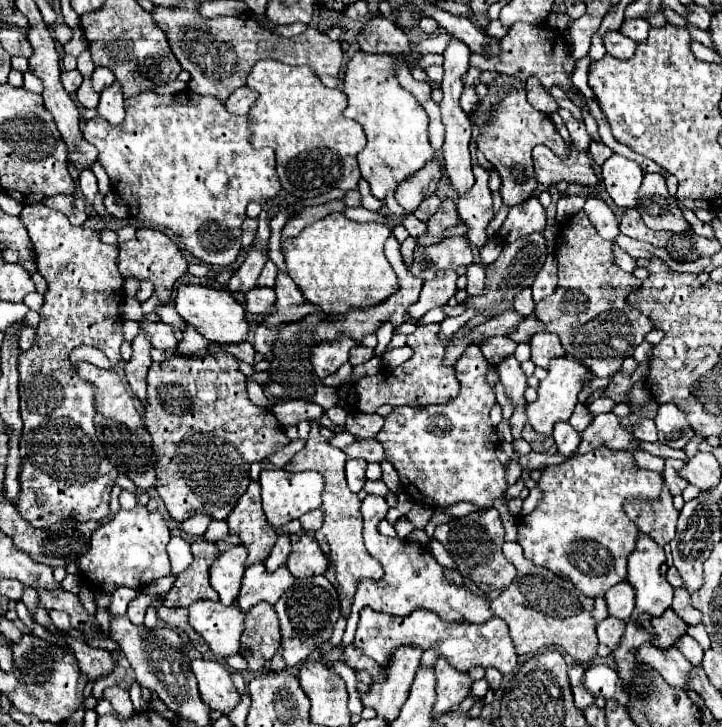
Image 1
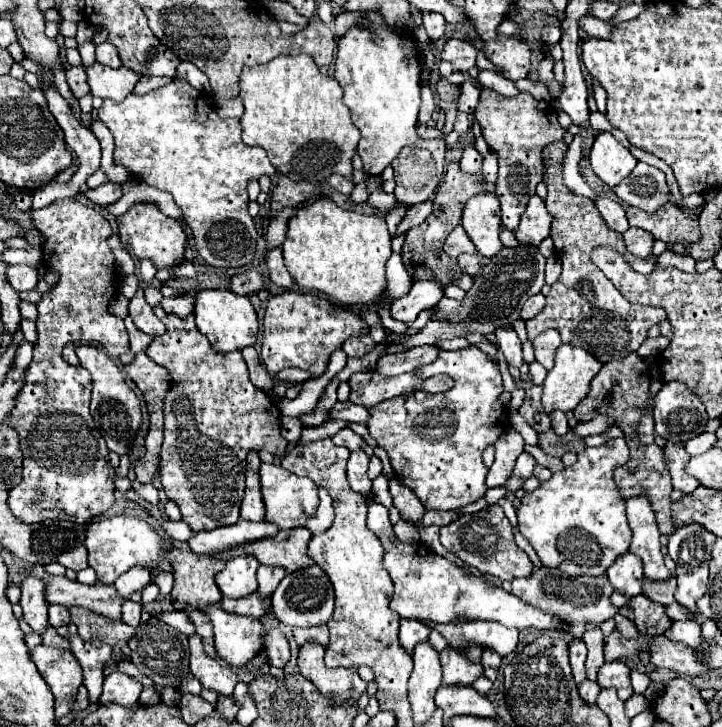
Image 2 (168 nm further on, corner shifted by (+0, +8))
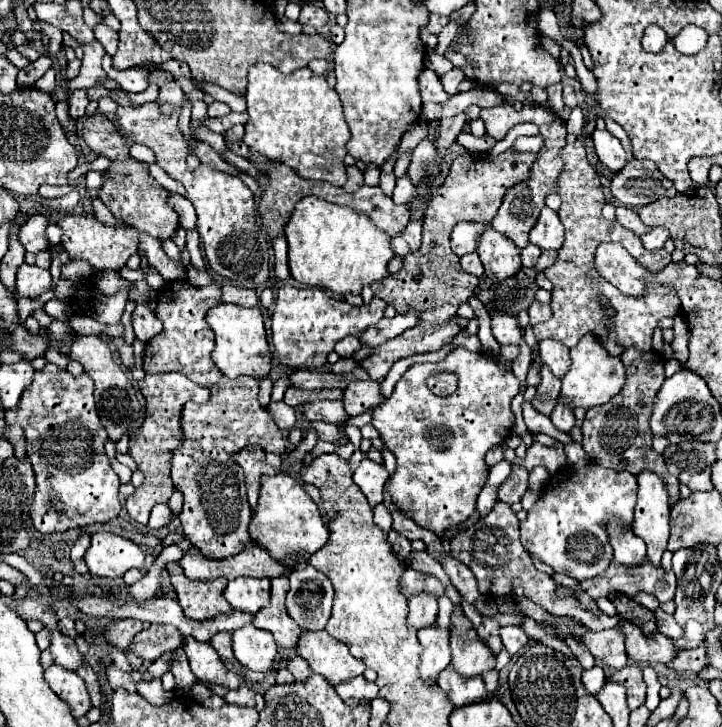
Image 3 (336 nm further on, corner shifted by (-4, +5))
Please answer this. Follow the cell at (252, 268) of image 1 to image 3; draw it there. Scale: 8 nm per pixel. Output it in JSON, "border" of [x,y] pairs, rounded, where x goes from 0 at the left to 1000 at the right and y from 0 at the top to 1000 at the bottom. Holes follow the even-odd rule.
{"border":[[[483,228],[481,231],[481,242],[483,242],[483,248],[475,256],[478,264],[492,264],[492,261],[497,261],[503,256],[503,237],[494,228]]]}

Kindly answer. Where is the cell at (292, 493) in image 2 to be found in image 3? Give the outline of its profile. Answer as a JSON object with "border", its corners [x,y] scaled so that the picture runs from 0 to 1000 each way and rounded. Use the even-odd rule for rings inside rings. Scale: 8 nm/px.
{"border":[[[381,652],[361,655],[361,677],[345,721],[345,737],[356,751],[367,754],[384,773],[389,773],[400,784],[411,784],[422,779],[428,768],[453,748],[456,729],[447,721],[439,693],[420,674],[420,669],[398,652]]]}

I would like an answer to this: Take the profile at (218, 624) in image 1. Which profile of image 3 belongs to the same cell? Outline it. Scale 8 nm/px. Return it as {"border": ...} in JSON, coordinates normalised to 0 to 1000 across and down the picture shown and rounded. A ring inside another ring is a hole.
{"border":[[[345,858],[323,869],[323,897],[325,897],[325,905],[339,919],[353,924],[373,924],[381,911],[384,889],[378,883],[375,869],[359,867],[350,858]]]}

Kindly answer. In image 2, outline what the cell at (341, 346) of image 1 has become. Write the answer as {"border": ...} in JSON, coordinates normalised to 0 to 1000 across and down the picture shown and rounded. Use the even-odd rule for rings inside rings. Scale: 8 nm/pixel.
{"border":[[[392,400],[373,411],[367,439],[364,439],[364,469],[361,469],[361,494],[373,513],[384,513],[395,505],[411,505],[434,519],[442,519],[456,499],[461,483],[472,480],[478,466],[500,464],[508,458],[508,444],[492,428],[458,420],[453,411],[414,403]]]}

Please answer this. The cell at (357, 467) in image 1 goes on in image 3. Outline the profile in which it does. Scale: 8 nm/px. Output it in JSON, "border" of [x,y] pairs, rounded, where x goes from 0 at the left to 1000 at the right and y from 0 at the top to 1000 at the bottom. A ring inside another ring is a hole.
{"border":[[[503,630],[503,635],[489,652],[489,663],[500,671],[500,677],[508,682],[514,696],[522,696],[530,691],[530,669],[536,657],[539,657],[539,649],[533,646],[533,641],[511,630]]]}

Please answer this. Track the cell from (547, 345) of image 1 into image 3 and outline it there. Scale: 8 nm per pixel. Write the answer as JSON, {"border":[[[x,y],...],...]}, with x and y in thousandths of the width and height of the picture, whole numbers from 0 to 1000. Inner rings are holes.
{"border":[[[749,468],[747,490],[749,490],[749,498],[758,501],[771,520],[780,520],[791,503],[788,479],[771,468]]]}

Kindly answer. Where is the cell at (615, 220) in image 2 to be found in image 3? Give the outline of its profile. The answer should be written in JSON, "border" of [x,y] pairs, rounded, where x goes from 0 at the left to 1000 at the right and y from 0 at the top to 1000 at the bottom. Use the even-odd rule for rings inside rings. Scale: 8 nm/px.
{"border":[[[857,283],[855,286],[855,305],[866,314],[871,314],[877,322],[888,325],[888,322],[896,322],[902,316],[902,311],[893,311],[885,300],[885,294],[874,286],[866,286],[866,283]]]}

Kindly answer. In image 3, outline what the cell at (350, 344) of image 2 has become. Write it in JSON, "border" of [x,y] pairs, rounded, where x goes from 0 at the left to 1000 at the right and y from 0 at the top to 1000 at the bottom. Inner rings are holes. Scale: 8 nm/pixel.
{"border":[[[483,462],[483,465],[475,465],[472,470],[467,470],[464,476],[464,484],[472,490],[472,492],[483,492],[492,481],[500,479],[500,470],[494,462]]]}

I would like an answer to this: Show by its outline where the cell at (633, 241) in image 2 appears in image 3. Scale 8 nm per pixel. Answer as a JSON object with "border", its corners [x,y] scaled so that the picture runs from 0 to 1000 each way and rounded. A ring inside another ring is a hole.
{"border":[[[904,314],[899,322],[888,325],[888,333],[893,336],[896,344],[913,344],[913,341],[918,341],[924,327],[927,327],[927,316],[924,314]]]}

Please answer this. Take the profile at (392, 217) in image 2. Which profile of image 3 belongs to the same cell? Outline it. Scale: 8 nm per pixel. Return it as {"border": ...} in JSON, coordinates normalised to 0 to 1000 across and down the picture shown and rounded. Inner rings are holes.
{"border":[[[561,239],[561,242],[555,242],[553,248],[550,248],[550,256],[547,256],[547,261],[544,261],[544,275],[550,278],[550,281],[564,281],[566,278],[566,272],[572,270],[572,250],[569,250],[569,245]]]}

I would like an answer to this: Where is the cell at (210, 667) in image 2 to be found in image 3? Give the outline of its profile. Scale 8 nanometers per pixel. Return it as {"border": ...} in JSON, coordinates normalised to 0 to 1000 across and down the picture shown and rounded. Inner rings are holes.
{"border":[[[256,878],[253,894],[259,897],[265,924],[284,941],[306,941],[312,946],[331,946],[334,933],[312,919],[303,900],[292,886],[278,886],[270,878]]]}

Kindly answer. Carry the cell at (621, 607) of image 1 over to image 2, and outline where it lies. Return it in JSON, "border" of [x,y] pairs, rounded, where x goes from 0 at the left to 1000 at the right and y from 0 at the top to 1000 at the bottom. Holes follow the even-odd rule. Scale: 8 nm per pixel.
{"border":[[[860,763],[841,785],[843,799],[852,813],[863,816],[866,821],[877,821],[891,816],[891,780],[880,763]]]}

